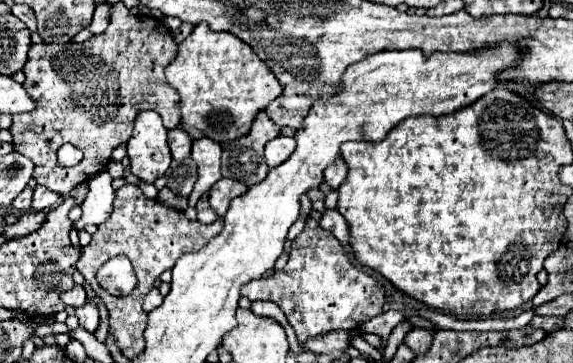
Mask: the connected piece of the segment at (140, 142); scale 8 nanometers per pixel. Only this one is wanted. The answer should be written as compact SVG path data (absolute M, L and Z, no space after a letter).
M143 111L135 119L127 155L131 159L131 173L145 183L155 183L155 179L167 173L171 163L167 129L155 111Z

